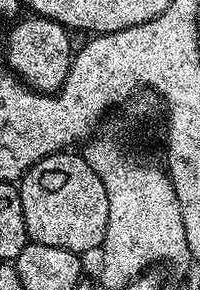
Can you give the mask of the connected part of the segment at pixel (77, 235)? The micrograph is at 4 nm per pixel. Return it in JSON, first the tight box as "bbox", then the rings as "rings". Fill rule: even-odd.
{"bbox":[18,151,110,255],"rings":[[[65,151],[62,153],[55,153],[46,159],[42,159],[38,163],[34,163],[34,167],[30,167],[27,173],[20,178],[18,182],[20,191],[20,198],[22,199],[22,215],[26,219],[26,231],[29,238],[35,244],[45,245],[46,247],[62,247],[71,253],[79,253],[87,255],[91,249],[99,250],[104,244],[104,236],[106,235],[106,223],[110,219],[110,199],[106,199],[106,187],[102,187],[102,179],[98,179],[98,175],[94,175],[94,171],[90,167],[90,163],[84,161],[83,156],[76,151]]]}

